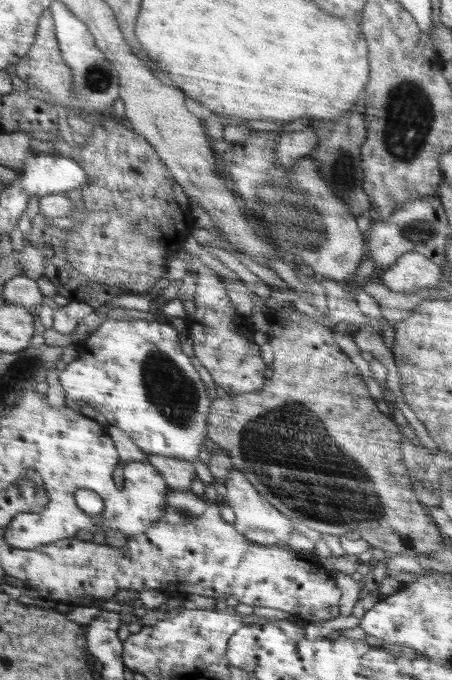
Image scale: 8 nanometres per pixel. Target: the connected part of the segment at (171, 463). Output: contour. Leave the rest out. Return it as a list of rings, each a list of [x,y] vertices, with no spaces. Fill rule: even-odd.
[[[150,455],[148,460],[156,470],[159,470],[165,480],[167,486],[172,489],[190,489],[192,479],[197,476],[195,468],[190,460],[174,459],[166,456]]]

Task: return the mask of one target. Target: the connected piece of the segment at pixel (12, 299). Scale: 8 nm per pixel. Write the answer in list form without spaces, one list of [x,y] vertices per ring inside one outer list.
[[[16,275],[3,284],[1,301],[21,305],[36,311],[42,305],[44,294],[41,293],[35,280],[26,275]]]

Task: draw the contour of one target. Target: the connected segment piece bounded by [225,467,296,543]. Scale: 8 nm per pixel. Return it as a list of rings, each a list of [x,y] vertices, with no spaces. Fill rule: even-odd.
[[[230,467],[225,478],[226,504],[235,512],[235,529],[242,533],[245,530],[267,530],[273,532],[280,543],[286,543],[290,534],[296,532],[291,520],[278,512],[253,484],[235,467]]]

